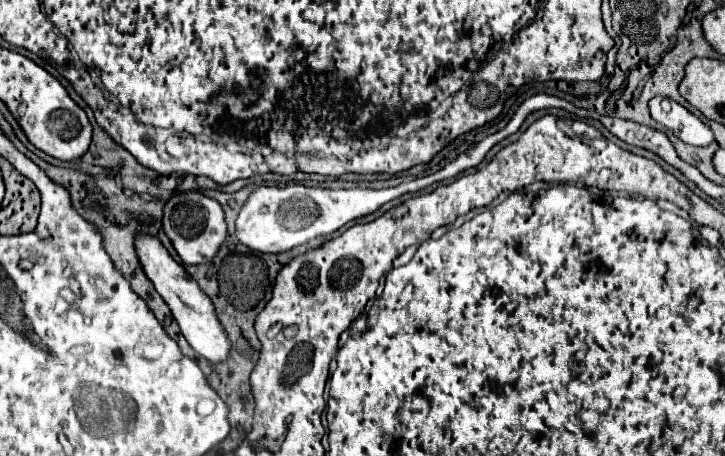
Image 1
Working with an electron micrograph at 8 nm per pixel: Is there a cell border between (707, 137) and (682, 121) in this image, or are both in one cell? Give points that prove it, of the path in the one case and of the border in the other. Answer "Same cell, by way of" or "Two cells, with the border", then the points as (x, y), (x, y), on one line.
Same cell, by way of (695, 125)

